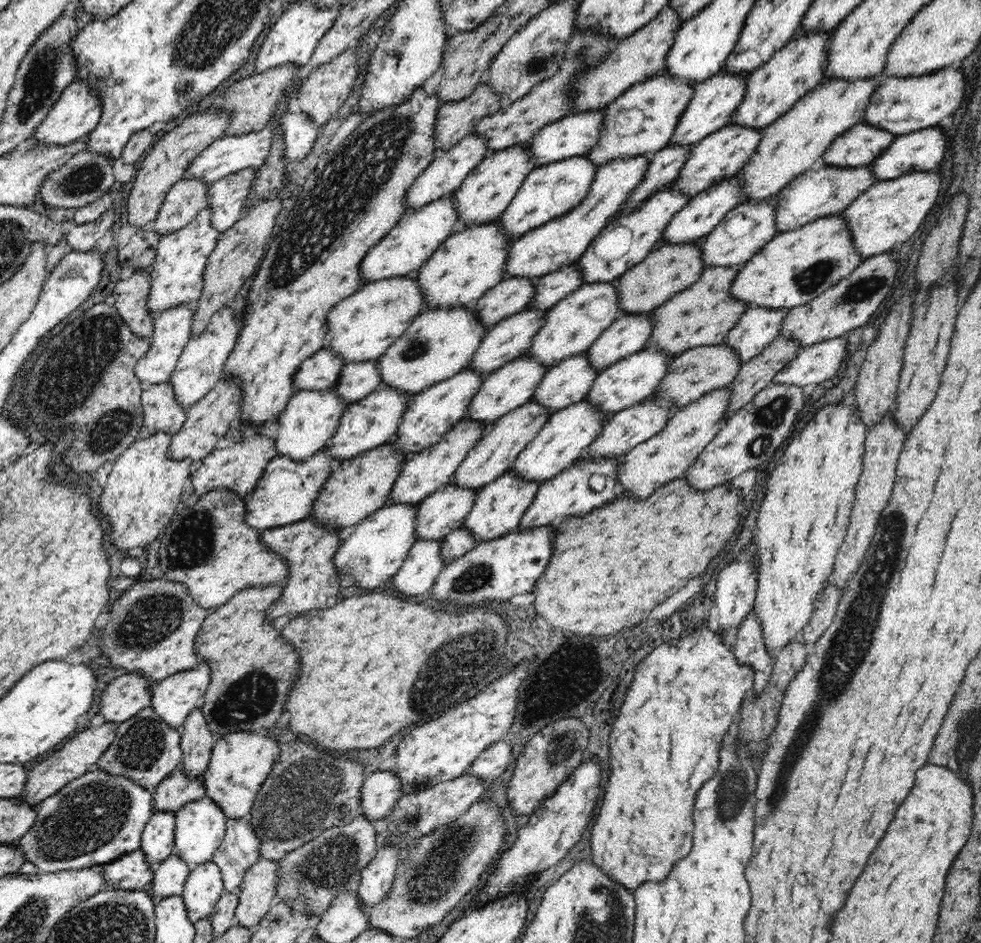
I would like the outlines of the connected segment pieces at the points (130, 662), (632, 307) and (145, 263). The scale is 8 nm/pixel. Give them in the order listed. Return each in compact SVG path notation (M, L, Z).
M163 577L149 581L141 578L122 592L120 598L113 599L111 608L107 627L97 631L96 636L100 634L103 650L109 655L114 666L129 668L130 671L142 671L150 682L158 683L174 673L190 670L200 664L200 657L194 649L194 641L202 628L202 622L212 610L200 606L190 595L190 589L186 588L186 584Z
M702 241L689 243L661 243L642 262L636 264L618 278L620 289L620 310L622 313L647 312L665 303L673 294L686 290L704 272Z
M151 227L138 228L130 242L118 248L119 264L123 268L136 266L138 270L149 269L156 260L160 238L160 234Z

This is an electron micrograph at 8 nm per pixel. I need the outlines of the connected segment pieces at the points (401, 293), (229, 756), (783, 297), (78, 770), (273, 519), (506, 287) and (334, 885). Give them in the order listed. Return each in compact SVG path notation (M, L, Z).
M416 273L391 276L390 278L366 281L352 296L338 302L328 315L327 346L340 353L345 362L380 359L386 349L408 328L423 310L425 310L426 295L420 287Z
M264 730L230 732L216 739L210 754L210 764L202 777L206 781L208 795L224 809L228 818L250 815L258 790L268 778L280 752L280 742Z
M844 213L821 216L797 229L778 232L765 247L758 250L758 254L740 266L740 272L730 291L734 297L746 302L748 306L760 305L789 310L808 304L840 280L848 278L865 259L854 245L852 229L848 227Z
M106 721L101 726L90 726L74 735L60 750L47 757L37 767L29 770L28 782L26 782L22 799L26 799L28 803L39 804L45 798L58 792L65 784L86 774L112 746L116 740L116 732L118 732L118 723Z
M326 448L301 461L292 459L288 455L274 458L270 464L267 464L264 476L257 482L257 488L245 497L248 509L246 523L263 531L310 517L316 500L324 489L324 483L335 471L337 464L338 462L328 454Z
M505 276L471 306L476 315L490 328L530 305L536 294L536 279L526 276Z
M360 813L350 824L330 828L315 840L287 853L279 860L280 881L277 901L288 900L295 910L310 910L321 916L341 892L358 890L363 868L374 858L379 849L378 830L366 813Z

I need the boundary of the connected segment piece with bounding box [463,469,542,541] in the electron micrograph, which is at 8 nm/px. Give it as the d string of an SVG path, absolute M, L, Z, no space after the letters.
M509 469L502 476L494 479L492 482L485 484L474 500L472 510L464 520L464 527L468 527L474 537L480 540L497 539L506 533L512 532L520 527L520 520L524 512L530 508L530 504L535 499L542 482L534 479L526 479L518 475L516 471Z

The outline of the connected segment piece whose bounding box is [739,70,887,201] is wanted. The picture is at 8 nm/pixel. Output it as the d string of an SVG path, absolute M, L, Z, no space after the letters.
M885 70L880 75L861 79L844 79L842 77L830 77L824 79L819 86L811 88L798 102L778 120L763 129L762 142L758 144L752 161L739 173L740 177L746 179L744 191L746 200L767 199L777 195L793 178L796 178L805 170L820 164L825 150L836 140L838 136L850 130L855 124L864 119L866 108L869 107L870 98L882 84L881 78L885 77Z

